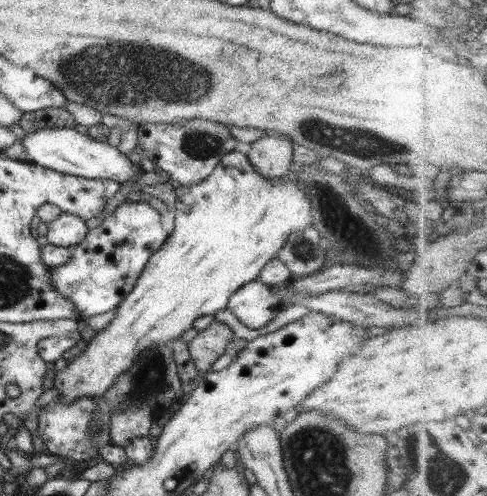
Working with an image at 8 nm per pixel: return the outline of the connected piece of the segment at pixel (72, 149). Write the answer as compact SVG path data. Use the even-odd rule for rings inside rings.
M44 128L26 133L19 140L21 147L26 151L26 160L34 164L59 171L59 173L73 174L85 179L109 179L118 184L136 179L145 173L141 167L133 166L126 155L117 148L110 146L106 141L97 141L87 134L81 134L75 129Z

